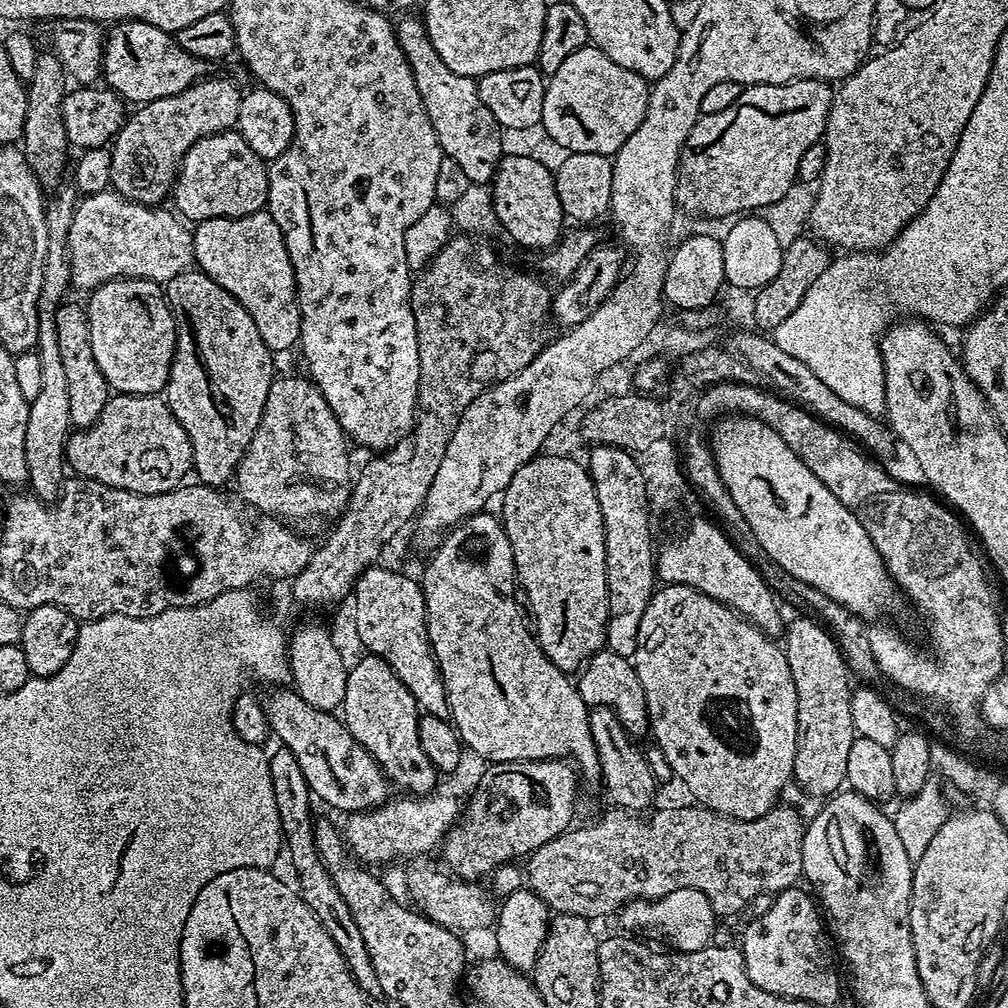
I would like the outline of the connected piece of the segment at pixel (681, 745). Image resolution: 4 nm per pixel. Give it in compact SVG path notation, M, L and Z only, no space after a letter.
M666 584L657 587L650 598L650 606L646 606L646 614L642 614L642 626L638 626L638 650L631 656L636 665L638 682L642 682L642 690L646 694L648 707L648 727L655 747L662 750L666 762L670 762L670 770L677 781L688 787L697 805L709 808L732 820L753 820L762 818L771 808L777 807L780 791L793 779L794 754L796 753L796 723L798 722L798 706L792 687L794 678L790 678L790 666L784 657L784 649L773 637L761 632L755 625L740 616L725 604L719 604L714 598L699 592L697 588L687 588L684 584Z

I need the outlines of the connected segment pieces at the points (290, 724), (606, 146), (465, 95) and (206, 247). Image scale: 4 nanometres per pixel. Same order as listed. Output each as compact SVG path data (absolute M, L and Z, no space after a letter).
M292 688L265 699L263 706L273 735L288 747L289 754L300 767L301 778L308 783L307 791L319 803L321 800L343 814L351 814L367 812L389 799L388 777L376 759L356 741L354 734L350 734L341 717L310 706Z
M585 46L574 50L552 76L547 77L542 98L540 124L544 132L565 153L615 156L616 151L638 130L648 109L649 81L634 70L618 66L602 50Z
M412 14L405 16L408 17L401 24L395 25L396 37L402 46L402 54L406 54L406 62L410 62L418 94L422 94L426 118L430 118L430 126L434 126L434 134L438 134L438 146L445 156L458 162L458 166L466 173L469 185L491 185L492 175L506 155L505 133L494 114L490 114L490 110L486 110L486 105L482 103L476 80L470 76L454 74L454 70L450 70L450 66L438 58L438 50L434 50L430 42L423 19L416 17L415 20Z
M261 210L238 218L210 218L199 221L191 233L195 267L214 278L222 290L234 294L234 298L246 306L246 314L254 318L254 326L258 326L258 334L262 334L262 342L266 342L273 354L280 354L287 348L295 349L300 342L300 299L296 296L296 274L282 230L278 230L278 222L274 222L272 215Z

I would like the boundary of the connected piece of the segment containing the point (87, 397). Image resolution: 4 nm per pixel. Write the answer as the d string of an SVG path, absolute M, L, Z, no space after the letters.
M65 302L56 311L58 351L62 353L62 366L66 369L66 382L70 393L70 418L72 428L83 430L98 422L98 414L106 406L110 389L98 362L94 362L94 350L90 346L90 326L85 305Z

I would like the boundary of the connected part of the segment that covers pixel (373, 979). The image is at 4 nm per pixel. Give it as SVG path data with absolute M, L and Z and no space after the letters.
M280 794L276 797L282 840L286 845L286 856L292 859L292 872L296 875L295 887L298 889L300 897L306 902L306 906L310 906L314 918L318 918L318 922L326 930L326 934L330 934L330 938L334 938L334 946L338 946L342 958L346 958L348 973L354 978L354 982L358 982L358 986L369 1001L376 1002L376 999L381 999L384 996L382 985L378 982L378 974L370 962L366 942L350 914L350 906L346 906L342 894L338 894L338 886L334 886L334 878L330 878L330 874L318 854L314 842L314 815L312 816L314 800L311 795L303 795L284 796L284 794Z

